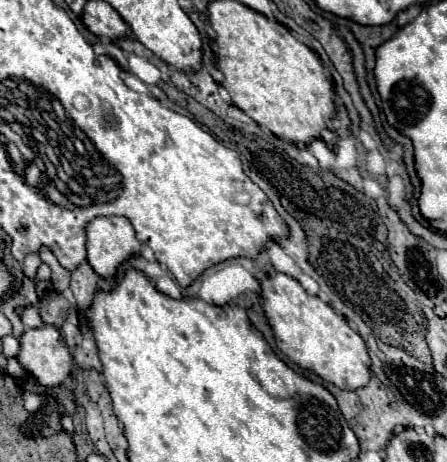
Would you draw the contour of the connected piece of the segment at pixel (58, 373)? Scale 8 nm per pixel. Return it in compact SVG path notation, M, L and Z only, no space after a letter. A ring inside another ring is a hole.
M44 323L38 329L26 329L24 335L20 337L20 343L22 343L22 349L18 353L18 361L20 361L20 365L26 371L30 371L36 377L36 381L42 387L58 387L70 375L70 369L72 369L72 351L62 341L60 329L56 329L54 325L46 325Z

